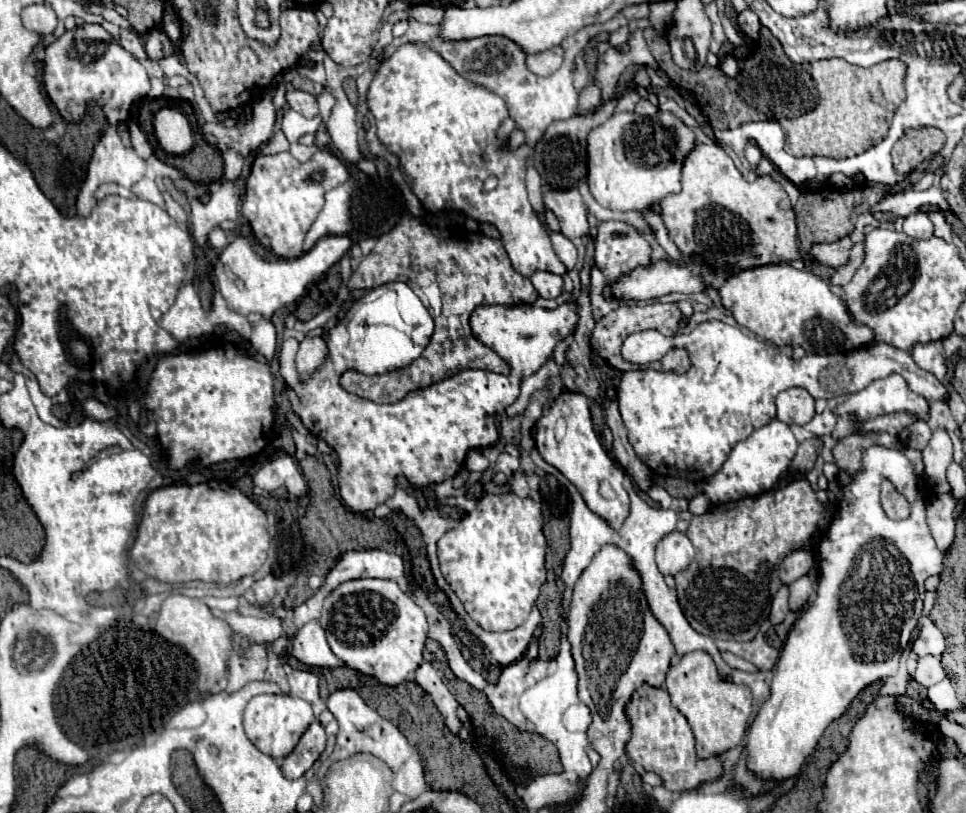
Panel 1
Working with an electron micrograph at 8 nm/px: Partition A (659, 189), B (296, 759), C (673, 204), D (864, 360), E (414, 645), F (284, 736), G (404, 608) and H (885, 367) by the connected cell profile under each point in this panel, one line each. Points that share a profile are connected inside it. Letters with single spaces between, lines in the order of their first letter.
A
B
C
D H
E G
F

